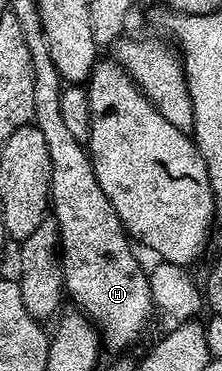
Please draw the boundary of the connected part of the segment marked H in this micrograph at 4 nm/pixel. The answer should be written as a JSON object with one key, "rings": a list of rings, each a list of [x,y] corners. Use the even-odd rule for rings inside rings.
{"rings":[[[34,23],[23,26],[22,32],[24,33],[24,41],[28,45],[28,53],[32,57],[32,69],[34,70],[34,84],[32,85],[32,101],[34,102],[34,117],[32,120],[33,126],[40,129],[40,133],[44,133],[44,142],[48,144],[48,161],[50,162],[50,207],[52,208],[52,217],[58,223],[58,241],[60,244],[60,254],[62,257],[62,281],[64,284],[65,294],[68,299],[75,303],[77,310],[81,314],[85,315],[95,327],[98,328],[98,333],[103,344],[106,343],[110,347],[115,347],[116,350],[122,351],[129,343],[134,343],[142,335],[142,330],[146,327],[146,322],[150,319],[150,314],[156,311],[153,295],[150,292],[149,279],[147,268],[142,268],[138,264],[138,259],[134,256],[134,251],[131,240],[128,238],[125,227],[122,226],[120,217],[116,213],[116,209],[112,209],[112,205],[108,201],[108,197],[104,193],[104,189],[100,189],[100,181],[96,181],[96,173],[94,172],[94,166],[90,163],[90,157],[87,148],[84,146],[83,140],[72,137],[72,132],[66,128],[64,117],[60,114],[60,97],[64,90],[64,84],[61,75],[59,75],[56,65],[52,61],[52,53],[48,49],[48,41],[46,40],[46,34],[41,24]],[[90,259],[122,259],[118,263],[118,267],[86,267],[90,263]]]}

